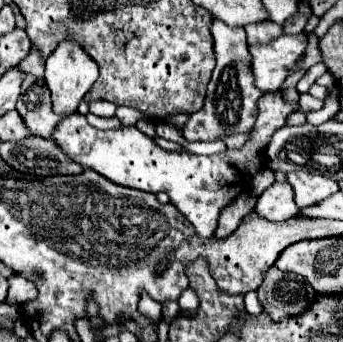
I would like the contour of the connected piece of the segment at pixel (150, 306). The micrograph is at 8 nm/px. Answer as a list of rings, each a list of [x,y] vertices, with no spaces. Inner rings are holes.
[[[141,295],[139,313],[153,319],[153,321],[157,321],[157,319],[161,319],[161,305],[155,299],[151,299],[149,295]]]

